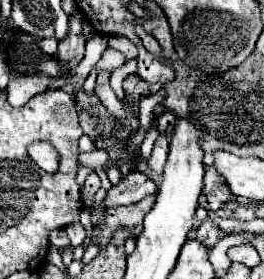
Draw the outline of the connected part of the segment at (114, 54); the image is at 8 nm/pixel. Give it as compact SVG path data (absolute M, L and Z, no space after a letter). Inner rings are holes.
M107 47L107 49L105 49L105 53L103 53L103 57L101 57L101 59L99 59L99 63L97 63L97 71L101 71L101 69L109 69L109 71L113 71L113 69L121 67L121 65L123 65L123 61L125 61L123 53L119 53L119 51L115 51L115 49Z

